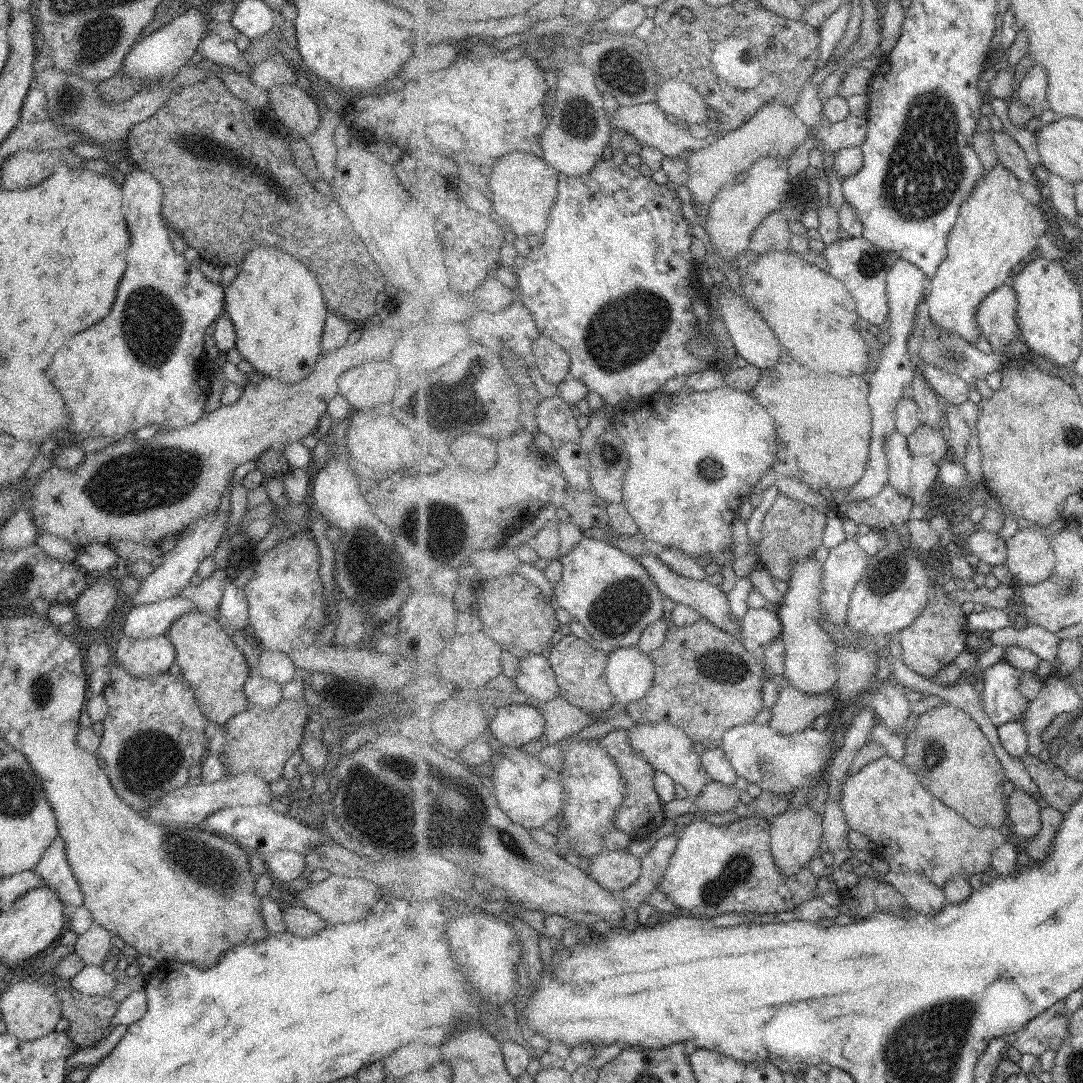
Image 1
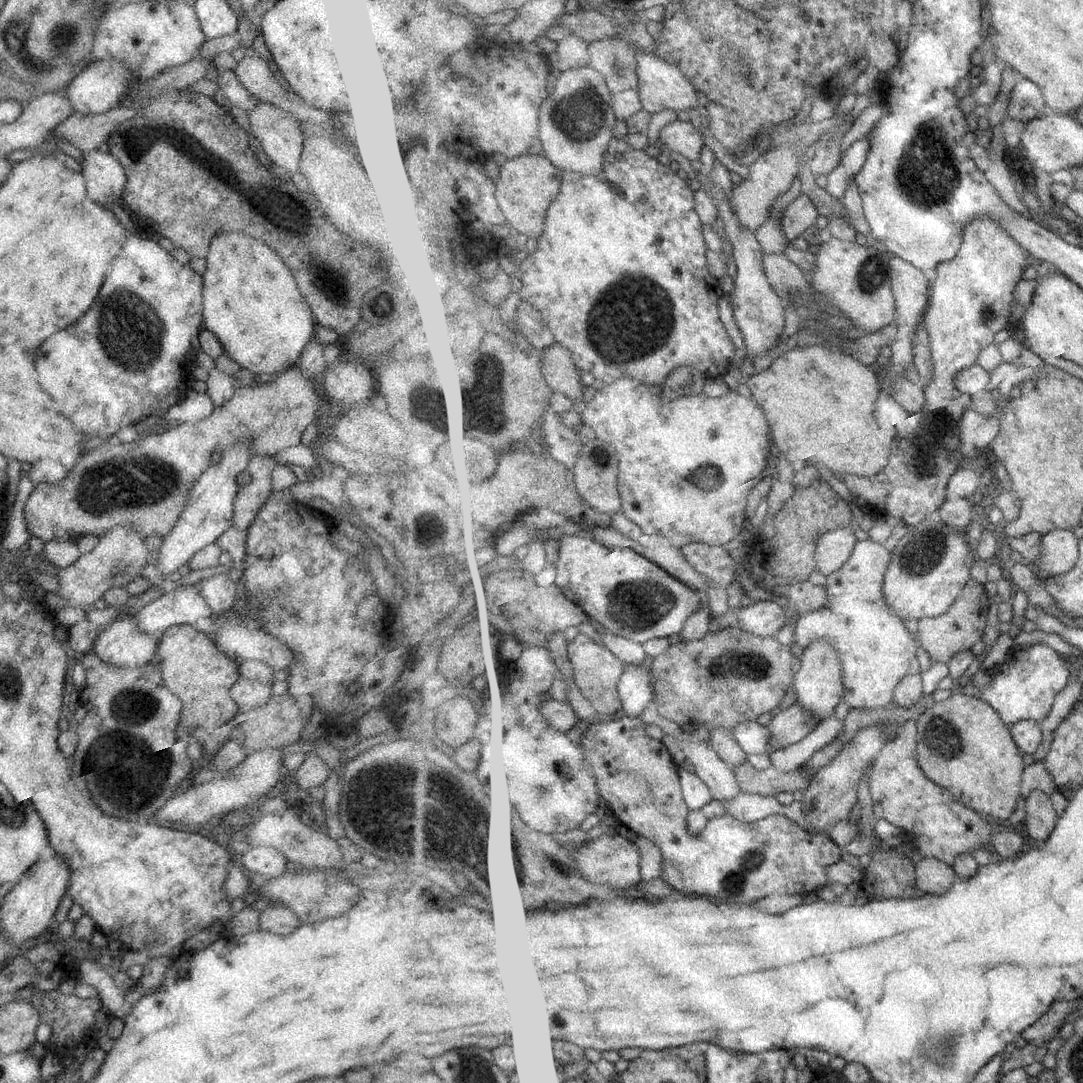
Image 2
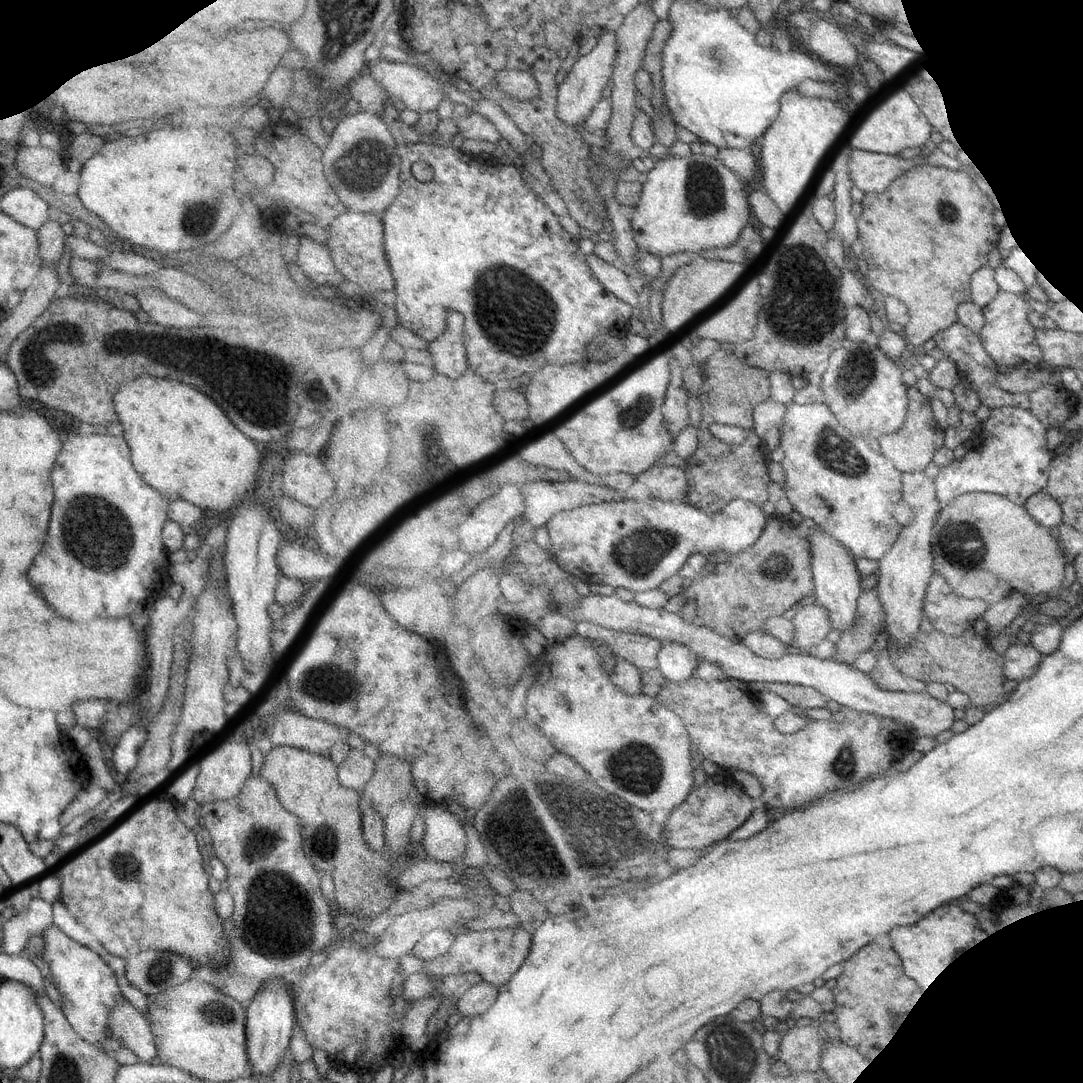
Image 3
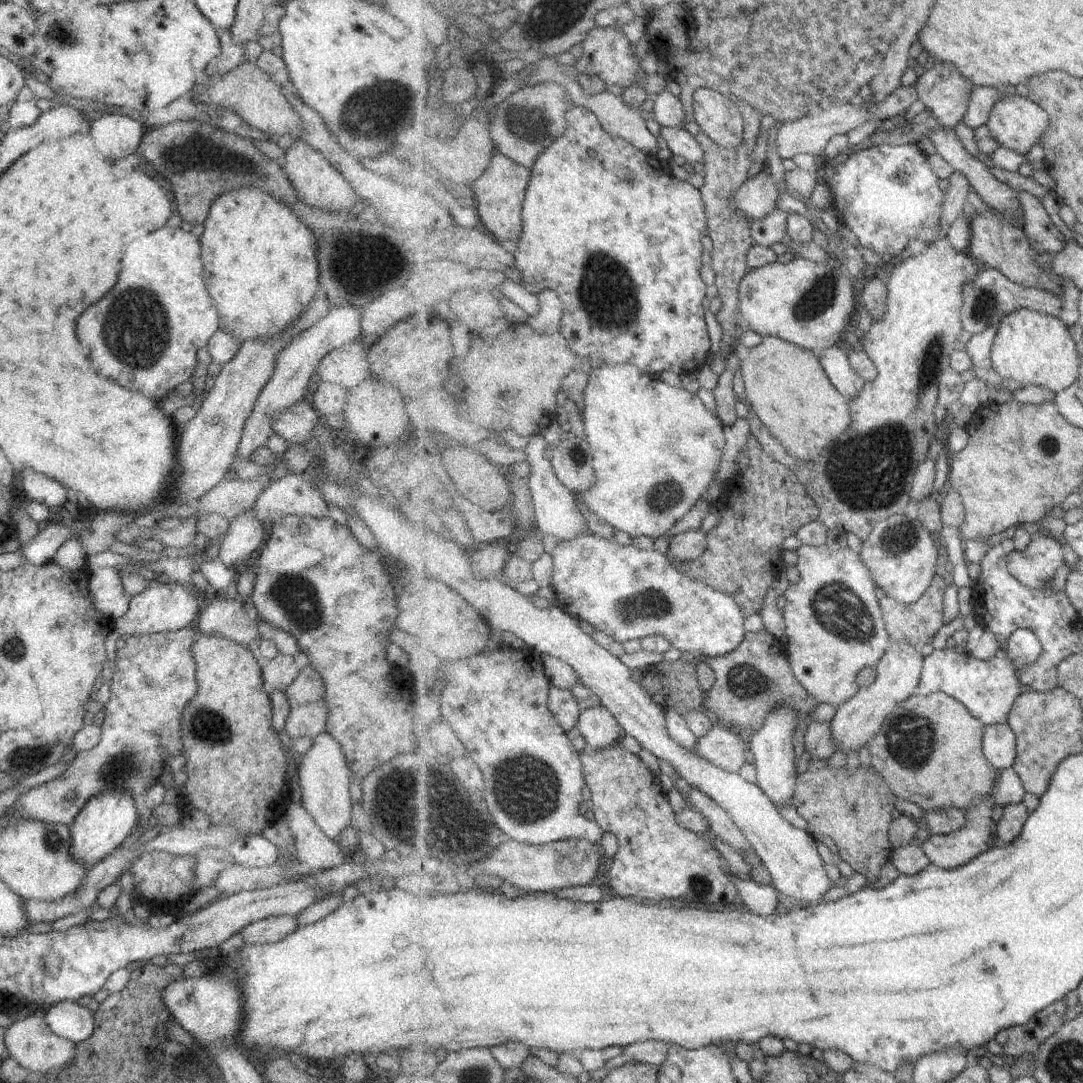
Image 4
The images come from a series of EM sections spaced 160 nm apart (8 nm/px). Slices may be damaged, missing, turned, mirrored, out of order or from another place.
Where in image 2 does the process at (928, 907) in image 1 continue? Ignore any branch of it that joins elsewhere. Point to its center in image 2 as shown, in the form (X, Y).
(934, 877)

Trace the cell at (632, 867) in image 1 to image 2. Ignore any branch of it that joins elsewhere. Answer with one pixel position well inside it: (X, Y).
(612, 861)

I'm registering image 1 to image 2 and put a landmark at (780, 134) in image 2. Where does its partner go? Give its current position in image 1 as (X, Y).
(772, 134)

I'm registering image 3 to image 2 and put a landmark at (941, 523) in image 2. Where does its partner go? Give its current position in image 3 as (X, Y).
(858, 352)

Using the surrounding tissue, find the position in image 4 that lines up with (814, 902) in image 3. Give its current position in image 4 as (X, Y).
(622, 989)

